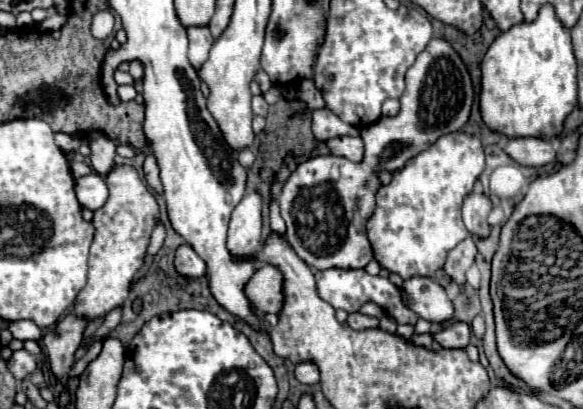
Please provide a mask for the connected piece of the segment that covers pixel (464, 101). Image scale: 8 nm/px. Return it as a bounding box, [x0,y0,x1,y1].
[279,38,473,270]

